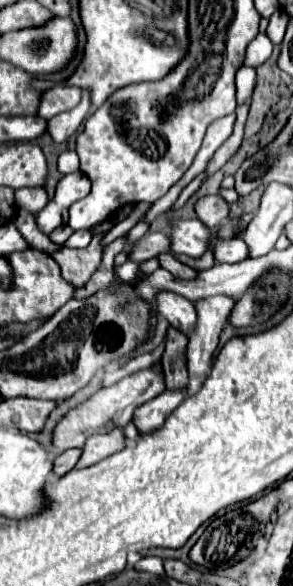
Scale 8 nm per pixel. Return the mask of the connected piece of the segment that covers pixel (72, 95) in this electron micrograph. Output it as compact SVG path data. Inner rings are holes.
M55 86L41 96L41 104L37 108L37 116L49 120L61 112L75 108L81 100L81 88L75 86Z

